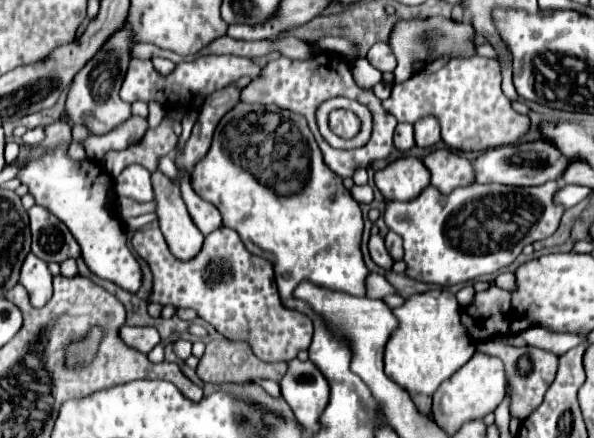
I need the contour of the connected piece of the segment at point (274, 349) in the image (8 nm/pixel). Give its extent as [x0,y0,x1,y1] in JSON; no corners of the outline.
[130,227,314,363]

